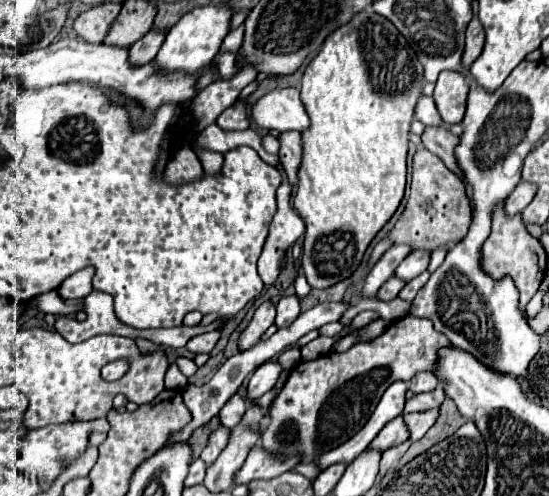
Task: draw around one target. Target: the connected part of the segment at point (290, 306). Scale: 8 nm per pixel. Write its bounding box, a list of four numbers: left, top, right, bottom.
[274,295,300,329]

